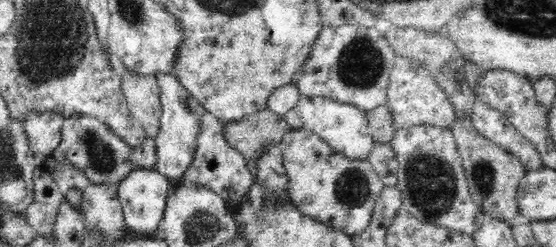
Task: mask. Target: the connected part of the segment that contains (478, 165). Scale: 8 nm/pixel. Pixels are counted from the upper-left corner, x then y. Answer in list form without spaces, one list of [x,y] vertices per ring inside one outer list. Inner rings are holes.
[[[471,114],[457,116],[452,121],[451,127],[463,160],[473,200],[485,211],[488,218],[500,217],[510,222],[519,214],[515,195],[519,181],[527,173],[525,167],[516,155],[504,151],[499,144],[481,134],[473,126]]]

